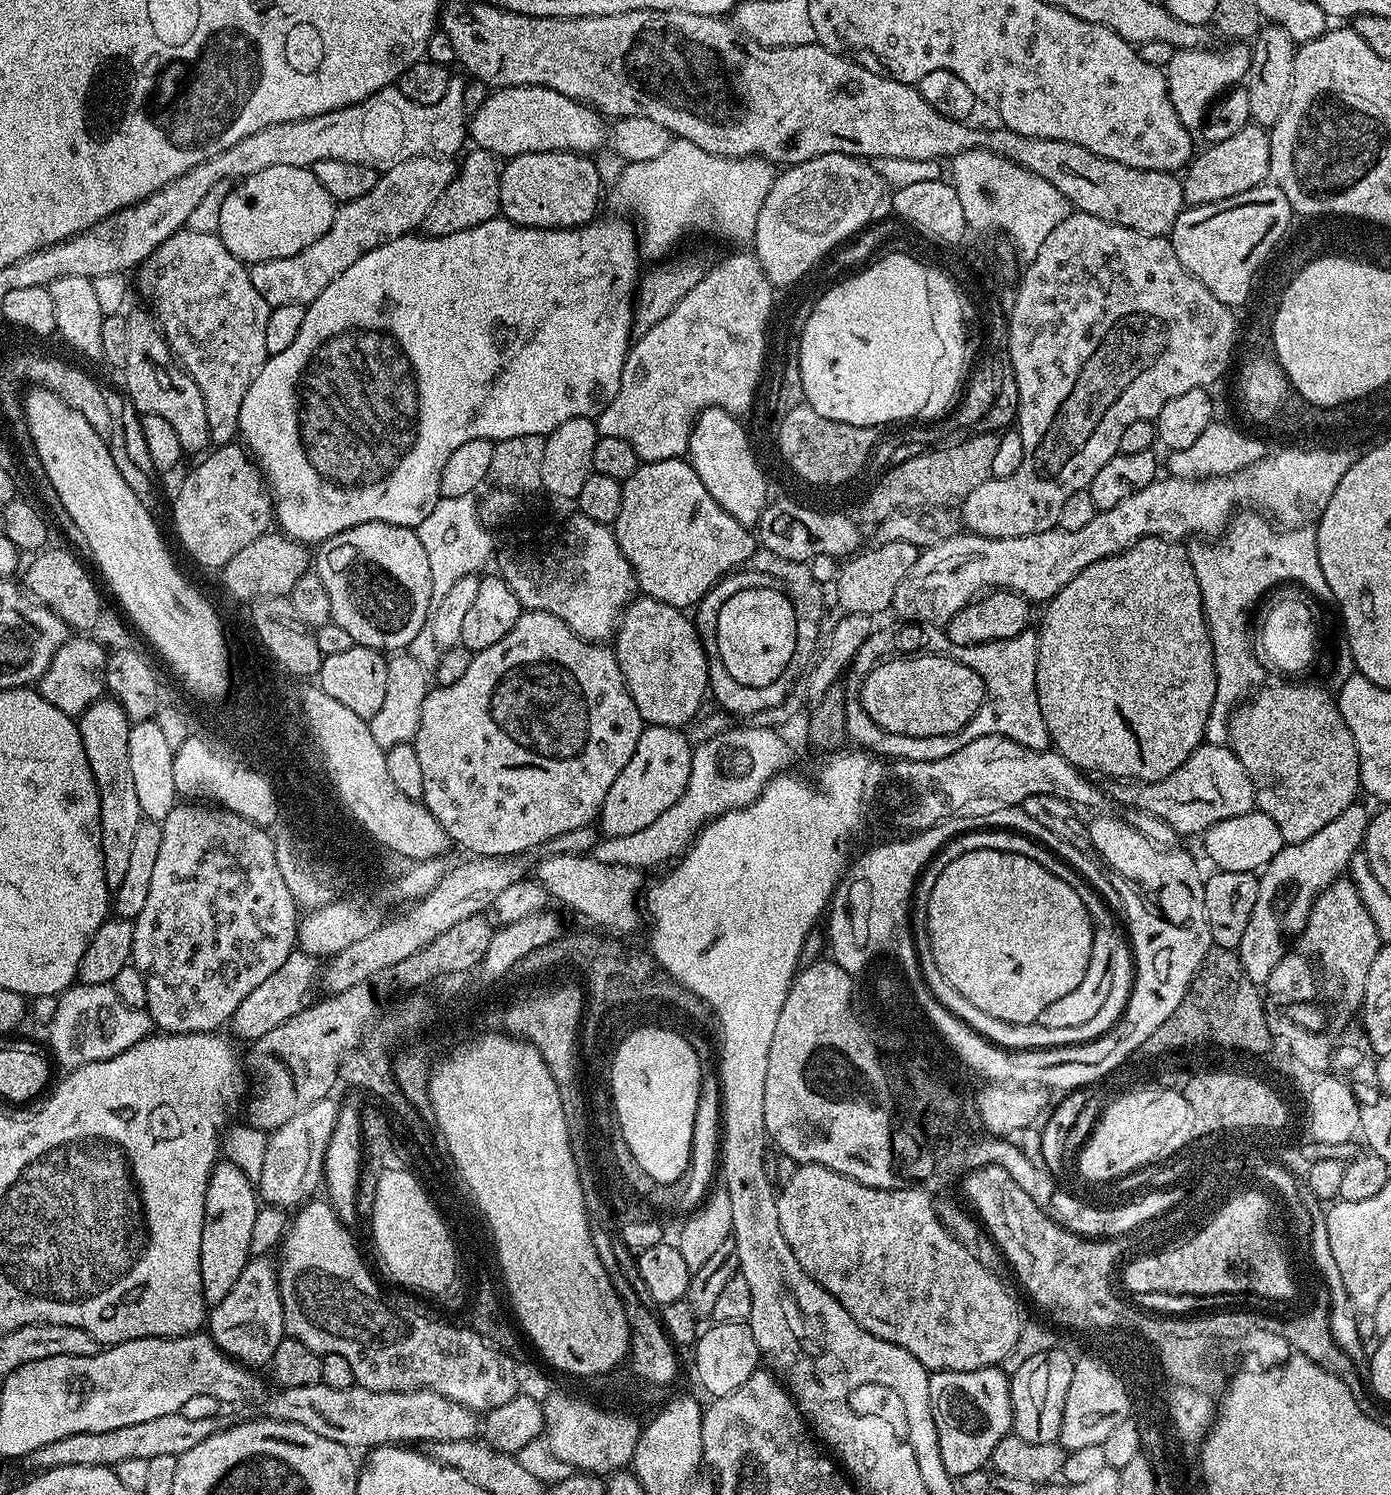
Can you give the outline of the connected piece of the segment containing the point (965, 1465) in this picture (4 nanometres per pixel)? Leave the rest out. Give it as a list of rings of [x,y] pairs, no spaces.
[[[1003,1367],[961,1372],[933,1371],[928,1377],[930,1410],[938,1430],[938,1450],[949,1476],[972,1476],[992,1458],[994,1446],[1012,1432],[1012,1381]]]

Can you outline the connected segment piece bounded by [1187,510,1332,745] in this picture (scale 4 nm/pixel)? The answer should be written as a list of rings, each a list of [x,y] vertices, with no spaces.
[[[1240,510],[1229,520],[1228,527],[1219,538],[1211,542],[1197,539],[1189,543],[1187,549],[1194,566],[1194,578],[1198,578],[1198,590],[1202,594],[1216,671],[1216,697],[1206,722],[1204,739],[1210,744],[1227,745],[1228,719],[1232,711],[1261,687],[1260,679],[1265,672],[1254,651],[1250,630],[1248,634],[1248,619],[1251,616],[1253,619],[1258,605],[1277,586],[1291,582],[1326,602],[1332,600],[1332,591],[1318,562],[1316,529],[1312,526],[1281,530],[1256,510]]]

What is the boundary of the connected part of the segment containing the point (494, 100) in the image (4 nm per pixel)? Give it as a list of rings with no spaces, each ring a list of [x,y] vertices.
[[[518,86],[517,88],[498,88],[487,93],[482,99],[482,106],[472,112],[466,124],[466,132],[477,149],[491,152],[497,158],[511,158],[530,154],[531,152],[578,152],[596,154],[606,144],[605,117],[596,109],[581,104],[579,100],[566,98],[566,94],[558,94],[558,90],[550,90],[542,86]]]

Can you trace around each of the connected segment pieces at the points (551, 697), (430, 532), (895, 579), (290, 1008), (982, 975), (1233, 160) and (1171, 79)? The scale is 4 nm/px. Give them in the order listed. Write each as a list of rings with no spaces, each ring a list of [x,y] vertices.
[[[524,610],[521,611],[518,622],[514,622],[514,630],[510,630],[510,634],[506,634],[506,638],[501,638],[499,642],[494,642],[494,646],[486,646],[486,650],[473,655],[470,667],[466,669],[466,674],[462,674],[462,678],[458,678],[458,682],[454,682],[454,686],[436,686],[429,691],[426,702],[422,702],[420,728],[416,731],[416,739],[414,741],[416,753],[418,754],[418,763],[422,766],[422,790],[424,791],[422,803],[425,808],[430,810],[430,814],[434,814],[438,826],[442,826],[442,830],[446,830],[449,841],[455,847],[457,844],[458,847],[465,848],[468,851],[466,853],[472,856],[498,856],[503,858],[528,854],[531,853],[531,848],[539,849],[547,840],[558,838],[570,830],[589,827],[599,817],[600,807],[604,805],[606,794],[610,790],[610,786],[614,786],[614,778],[618,778],[618,774],[622,774],[622,766],[626,766],[626,762],[630,762],[630,754],[634,754],[634,746],[638,746],[638,738],[646,727],[644,720],[638,714],[638,706],[634,706],[634,698],[622,678],[622,670],[616,661],[615,651],[611,647],[604,647],[608,646],[600,642],[589,642],[582,639],[578,634],[574,634],[574,630],[570,630],[570,626],[566,626],[566,622],[562,622],[562,618],[558,618],[554,614]]]
[[[475,495],[463,496],[462,498],[442,498],[434,506],[434,510],[430,510],[430,515],[421,522],[416,533],[422,542],[422,550],[426,550],[426,558],[430,561],[433,605],[442,602],[442,598],[446,598],[446,594],[453,588],[454,582],[459,582],[467,576],[477,575],[481,571],[479,568],[491,556],[493,559],[492,536],[488,532],[491,532],[489,525],[480,519],[480,505]]]
[[[886,542],[871,547],[857,551],[841,563],[844,565],[841,566],[840,577],[836,580],[836,600],[844,612],[857,612],[870,617],[875,617],[876,612],[887,613],[892,607],[898,582],[902,582],[902,578],[910,574],[918,555],[918,550],[910,542]]]
[[[293,950],[286,958],[286,962],[282,962],[282,966],[278,966],[278,970],[274,970],[274,974],[266,978],[266,982],[262,982],[262,986],[257,986],[251,994],[246,994],[246,998],[242,998],[242,1006],[234,1010],[230,1021],[230,1029],[232,1028],[233,1032],[231,1035],[237,1041],[254,1042],[262,1038],[262,1034],[270,1034],[274,1026],[282,1026],[286,1018],[294,1018],[294,1014],[301,1012],[309,1003],[308,995],[312,992],[312,983],[315,980],[318,980],[315,958],[307,951]]]
[[[970,850],[954,858],[954,862],[950,862],[950,866],[946,866],[942,874],[938,874],[938,882],[934,882],[934,890],[930,890],[928,933],[930,934],[930,950],[934,954],[934,962],[938,962],[938,970],[942,970],[942,978],[946,978],[946,982],[950,982],[950,986],[954,986],[954,990],[958,990],[958,994],[966,998],[966,1002],[974,1002],[974,1006],[978,1006],[982,1014],[1011,1024],[1035,1024],[1038,1014],[1042,1014],[1046,1006],[1058,1002],[1058,998],[1063,998],[1065,994],[1070,994],[1070,990],[1078,987],[1078,982],[1082,982],[1086,974],[1086,966],[1090,966],[1092,923],[1086,906],[1082,906],[1082,898],[1078,898],[1074,886],[1066,886],[1066,882],[1050,874],[1046,866],[1022,854],[1010,854],[1002,850]]]
[[[1249,122],[1238,134],[1224,139],[1223,142],[1207,145],[1193,155],[1187,168],[1182,172],[1184,185],[1184,203],[1209,204],[1222,202],[1222,198],[1234,198],[1254,190],[1254,186],[1265,183],[1270,176],[1270,142],[1269,133],[1260,125]]]
[[[1232,42],[1221,52],[1211,52],[1211,47],[1181,48],[1170,58],[1166,75],[1168,78],[1168,93],[1170,102],[1174,102],[1174,110],[1182,122],[1190,130],[1199,129],[1204,121],[1204,112],[1213,100],[1239,85],[1250,70],[1252,49],[1247,43]]]

